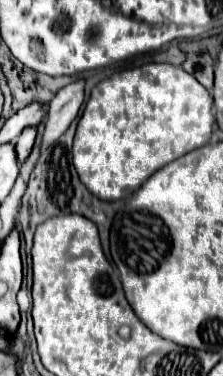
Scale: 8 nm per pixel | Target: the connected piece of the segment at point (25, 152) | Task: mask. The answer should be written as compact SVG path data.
M36 128L22 130L22 134L20 134L18 142L16 142L16 156L18 156L18 162L20 164L30 156L30 150L34 146L34 140L36 140Z

